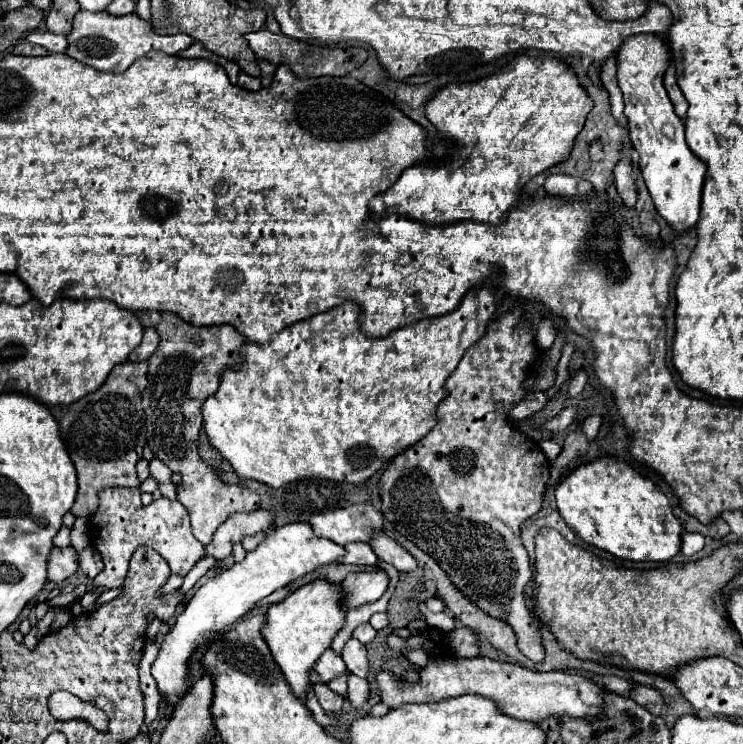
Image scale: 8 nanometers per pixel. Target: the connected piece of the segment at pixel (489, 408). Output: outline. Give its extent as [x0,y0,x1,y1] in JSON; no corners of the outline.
[379,305,549,663]

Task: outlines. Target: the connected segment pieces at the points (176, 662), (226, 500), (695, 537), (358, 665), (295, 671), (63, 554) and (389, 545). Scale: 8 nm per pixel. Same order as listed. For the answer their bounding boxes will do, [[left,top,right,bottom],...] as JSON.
[[151,523,345,709],[143,313,259,543],[681,531,705,555],[343,639,369,677],[263,579,347,701],[49,547,79,583],[369,531,417,573]]

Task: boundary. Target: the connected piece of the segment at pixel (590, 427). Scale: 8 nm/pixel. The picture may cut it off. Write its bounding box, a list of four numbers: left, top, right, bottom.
[583,415,603,439]

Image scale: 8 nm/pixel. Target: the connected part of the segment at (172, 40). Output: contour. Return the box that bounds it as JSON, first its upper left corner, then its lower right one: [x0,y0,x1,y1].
[67,11,193,71]

